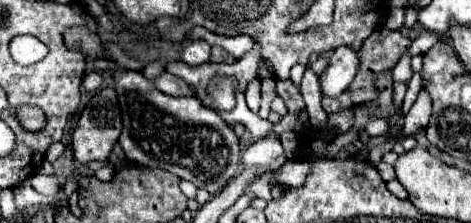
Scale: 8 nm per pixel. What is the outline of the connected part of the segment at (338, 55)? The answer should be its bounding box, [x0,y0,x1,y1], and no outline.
[320,46,360,98]

